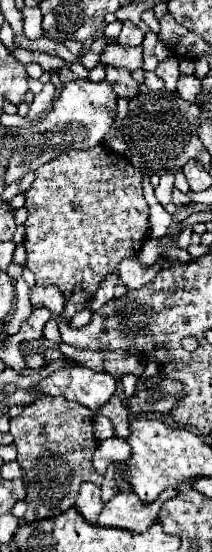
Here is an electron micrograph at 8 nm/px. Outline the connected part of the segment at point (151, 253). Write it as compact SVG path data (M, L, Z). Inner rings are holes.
M170 234L161 239L148 238L137 255L142 266L154 264L161 253L161 249L169 242L169 239L174 239L174 237L174 234Z

